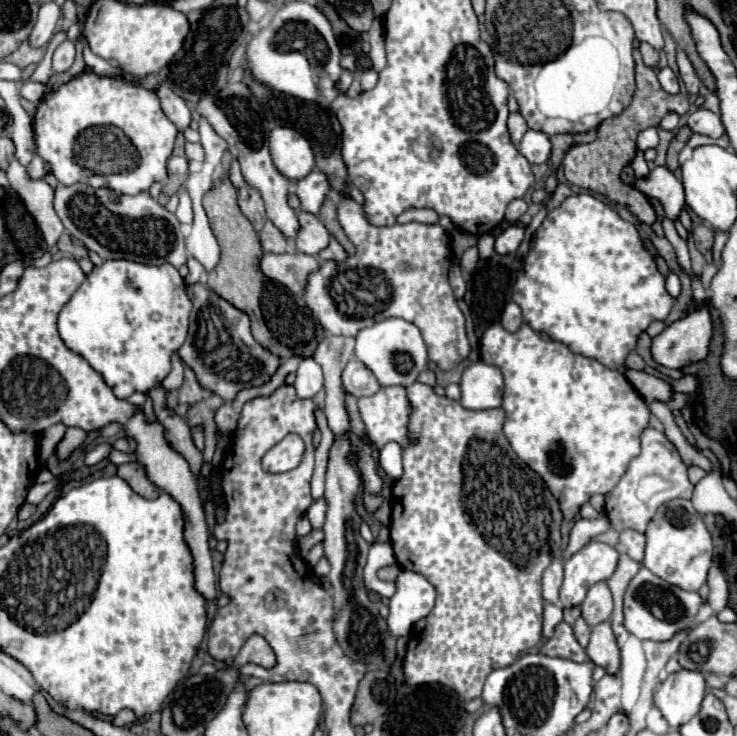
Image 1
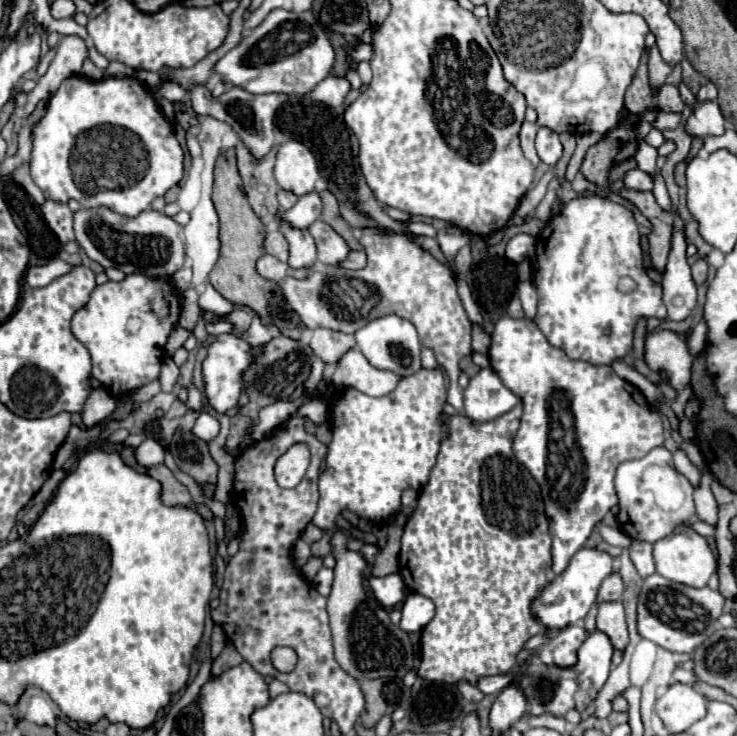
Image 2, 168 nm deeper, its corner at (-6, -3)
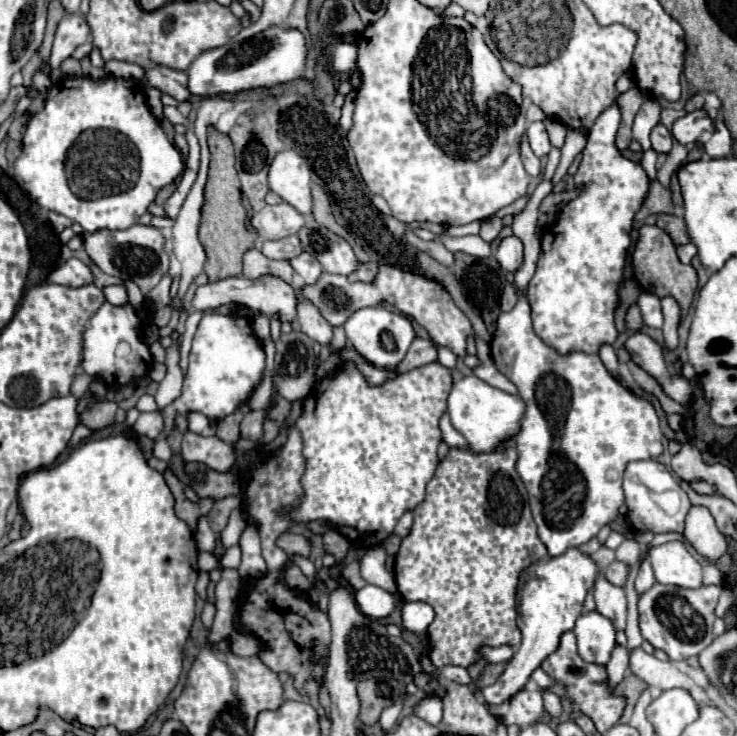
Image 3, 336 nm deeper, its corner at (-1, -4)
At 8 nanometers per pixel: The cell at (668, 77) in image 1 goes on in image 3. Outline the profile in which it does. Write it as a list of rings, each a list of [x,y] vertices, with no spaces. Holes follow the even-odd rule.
[[[704,109],[686,113],[684,117],[680,117],[674,127],[672,127],[672,135],[678,143],[682,145],[692,145],[698,141],[698,137],[704,131],[714,131],[714,121],[710,121],[710,117],[706,115]]]

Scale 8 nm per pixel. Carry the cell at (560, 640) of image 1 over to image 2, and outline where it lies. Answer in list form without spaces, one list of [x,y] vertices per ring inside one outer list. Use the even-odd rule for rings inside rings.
[[[569,624],[567,628],[559,630],[539,652],[537,658],[545,664],[555,666],[573,666],[577,662],[577,650],[579,644],[587,638],[587,632],[581,624]]]

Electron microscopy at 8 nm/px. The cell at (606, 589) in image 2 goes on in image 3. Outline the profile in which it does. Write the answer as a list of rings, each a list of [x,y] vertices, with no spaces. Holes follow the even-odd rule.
[[[614,561],[614,563],[610,563],[610,567],[604,571],[604,575],[606,575],[606,579],[608,579],[610,583],[624,587],[626,581],[628,581],[628,571],[630,571],[630,569],[628,569],[626,563]]]

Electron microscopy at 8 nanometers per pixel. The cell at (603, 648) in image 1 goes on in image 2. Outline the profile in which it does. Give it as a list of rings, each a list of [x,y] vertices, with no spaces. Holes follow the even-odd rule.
[[[603,602],[603,604],[599,604],[597,628],[599,628],[599,632],[609,636],[611,646],[615,650],[625,650],[629,638],[627,638],[625,610],[623,610],[621,602]]]

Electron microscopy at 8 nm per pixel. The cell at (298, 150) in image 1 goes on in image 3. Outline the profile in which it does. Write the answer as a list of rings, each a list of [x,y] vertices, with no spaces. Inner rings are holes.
[[[288,149],[274,157],[268,185],[282,201],[290,203],[304,217],[312,215],[312,197],[310,197],[310,167],[304,157]]]

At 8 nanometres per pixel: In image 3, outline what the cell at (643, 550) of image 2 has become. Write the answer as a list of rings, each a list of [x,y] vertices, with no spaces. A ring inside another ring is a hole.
[[[646,559],[646,561],[642,561],[640,571],[638,571],[638,577],[636,577],[636,581],[634,581],[636,593],[642,595],[642,593],[648,591],[654,583],[656,583],[656,579],[654,579],[654,573],[652,573],[652,567],[650,567],[650,561]]]

